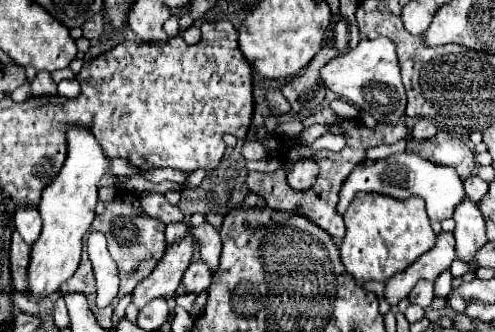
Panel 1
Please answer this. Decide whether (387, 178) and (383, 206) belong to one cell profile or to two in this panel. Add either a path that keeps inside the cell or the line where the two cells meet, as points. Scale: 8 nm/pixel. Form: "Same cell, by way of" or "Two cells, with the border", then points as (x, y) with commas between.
Two cells, with the border (369, 193), (380, 193), (398, 200), (405, 200), (412, 196), (420, 197), (422, 200), (425, 200), (426, 212), (431, 222)

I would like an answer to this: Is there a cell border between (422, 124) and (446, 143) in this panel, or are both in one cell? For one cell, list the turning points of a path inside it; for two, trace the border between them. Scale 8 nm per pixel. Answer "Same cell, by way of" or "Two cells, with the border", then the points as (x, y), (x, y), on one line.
Two cells, with the border (409, 139), (416, 142), (426, 141), (427, 139), (433, 137), (433, 135), (437, 133), (439, 128)

